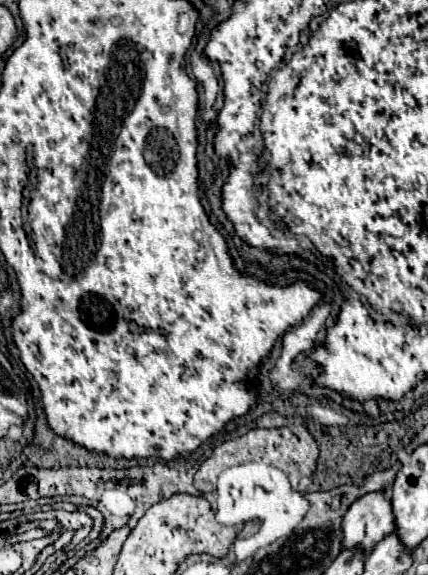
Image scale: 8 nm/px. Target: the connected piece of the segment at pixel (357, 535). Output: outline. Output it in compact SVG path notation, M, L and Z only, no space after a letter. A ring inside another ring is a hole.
M372 491L356 499L342 521L342 549L364 547L370 555L374 545L390 531L394 531L394 511L384 491Z

